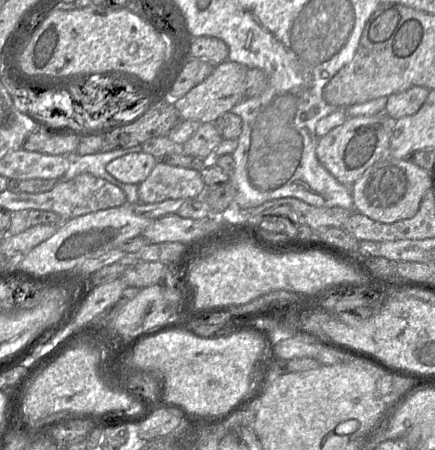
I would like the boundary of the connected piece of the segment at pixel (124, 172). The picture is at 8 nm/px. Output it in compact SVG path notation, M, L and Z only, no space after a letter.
M132 152L110 161L106 170L122 183L140 184L148 177L157 161L151 154Z

